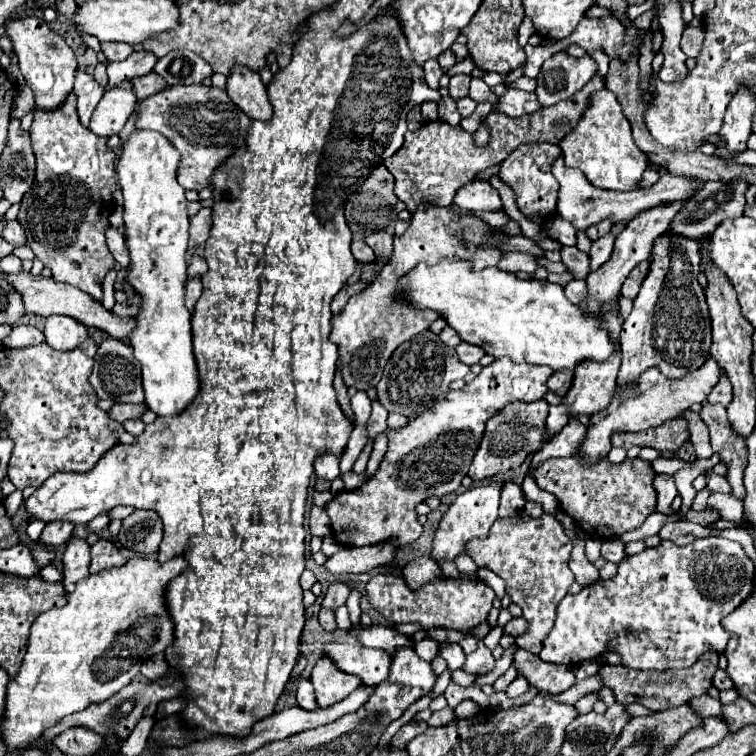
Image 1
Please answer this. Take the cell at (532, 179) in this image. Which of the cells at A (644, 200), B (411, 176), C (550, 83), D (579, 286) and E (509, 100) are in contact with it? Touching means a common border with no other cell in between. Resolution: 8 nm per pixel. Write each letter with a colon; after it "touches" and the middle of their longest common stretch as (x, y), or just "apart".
A: touches (557, 182)
B: touches (523, 145)
C: apart
D: apart
E: apart

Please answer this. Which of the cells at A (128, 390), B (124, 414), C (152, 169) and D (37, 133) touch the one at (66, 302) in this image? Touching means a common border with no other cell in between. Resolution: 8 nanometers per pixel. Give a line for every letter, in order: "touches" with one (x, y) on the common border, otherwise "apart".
A: touches (119, 339)
B: apart
C: touches (133, 330)
D: touches (77, 288)

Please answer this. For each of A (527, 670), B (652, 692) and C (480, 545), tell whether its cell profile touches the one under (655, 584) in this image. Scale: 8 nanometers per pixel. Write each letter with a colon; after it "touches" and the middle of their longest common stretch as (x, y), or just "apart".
A: touches (553, 662)
B: touches (672, 668)
C: touches (553, 623)

